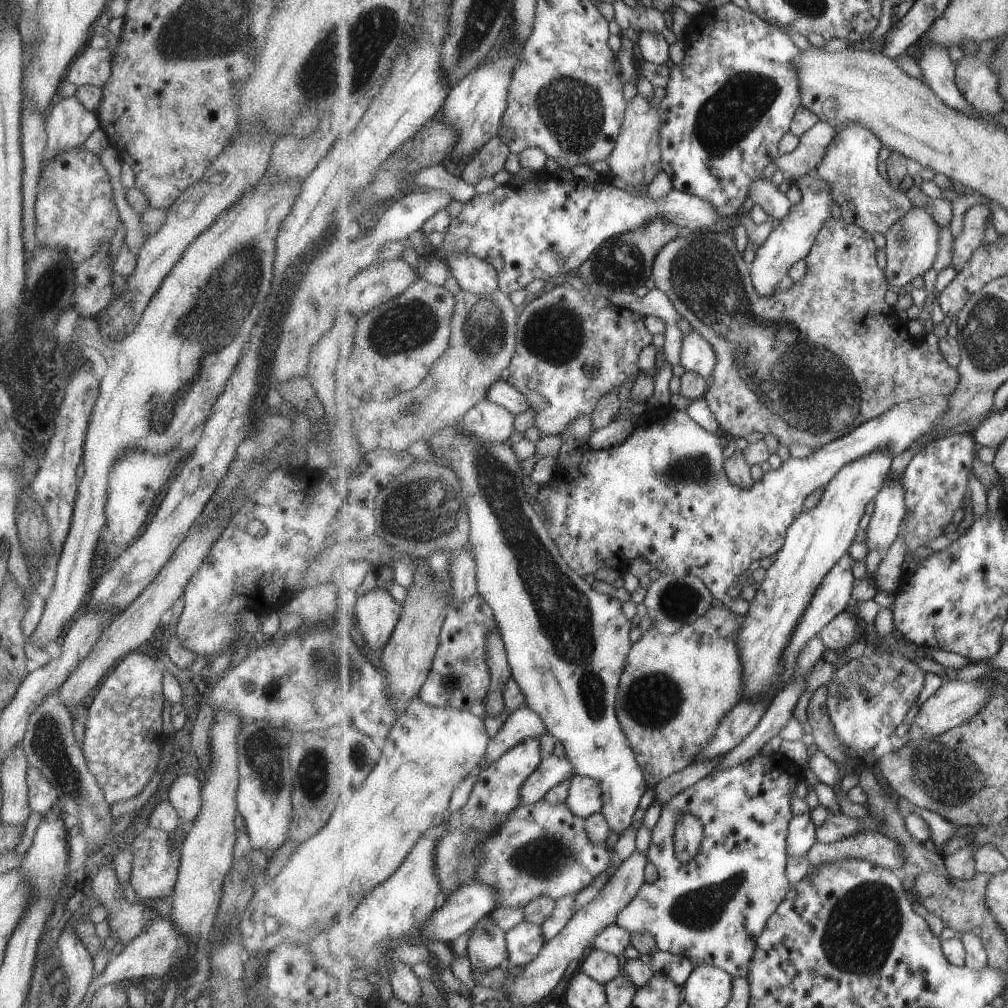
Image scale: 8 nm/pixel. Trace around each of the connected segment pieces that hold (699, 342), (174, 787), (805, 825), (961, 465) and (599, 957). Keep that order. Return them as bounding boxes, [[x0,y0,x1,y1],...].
[[682,329,718,378],[167,775,201,824],[787,810,817,858],[899,433,978,554],[578,949,624,985]]

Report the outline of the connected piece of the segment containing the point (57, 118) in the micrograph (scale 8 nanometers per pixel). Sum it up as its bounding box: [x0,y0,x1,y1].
[41,95,100,169]

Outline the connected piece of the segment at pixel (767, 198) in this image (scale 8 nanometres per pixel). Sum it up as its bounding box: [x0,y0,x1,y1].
[749,178,794,221]

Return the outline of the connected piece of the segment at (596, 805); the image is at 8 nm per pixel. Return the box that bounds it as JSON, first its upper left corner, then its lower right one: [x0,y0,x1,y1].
[566,774,605,818]

